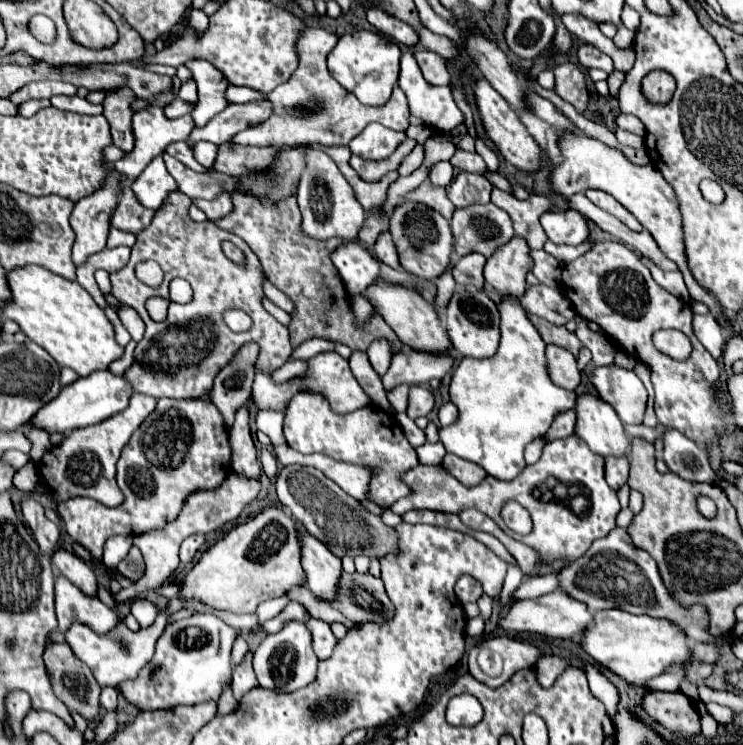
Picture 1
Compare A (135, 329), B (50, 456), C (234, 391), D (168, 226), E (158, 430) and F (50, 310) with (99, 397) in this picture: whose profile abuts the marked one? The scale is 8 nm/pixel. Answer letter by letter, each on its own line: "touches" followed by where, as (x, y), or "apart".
A: apart
B: touches (102, 420)
C: apart
D: touches (127, 383)
E: apart
F: touches (92, 373)

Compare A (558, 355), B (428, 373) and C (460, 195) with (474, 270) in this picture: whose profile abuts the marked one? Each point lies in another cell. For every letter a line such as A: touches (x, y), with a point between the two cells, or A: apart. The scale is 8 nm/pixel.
A: apart
B: apart
C: apart

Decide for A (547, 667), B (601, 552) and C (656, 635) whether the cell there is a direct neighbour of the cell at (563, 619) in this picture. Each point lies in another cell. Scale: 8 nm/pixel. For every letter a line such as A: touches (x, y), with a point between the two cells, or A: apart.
A: apart
B: touches (577, 599)
C: touches (587, 628)

